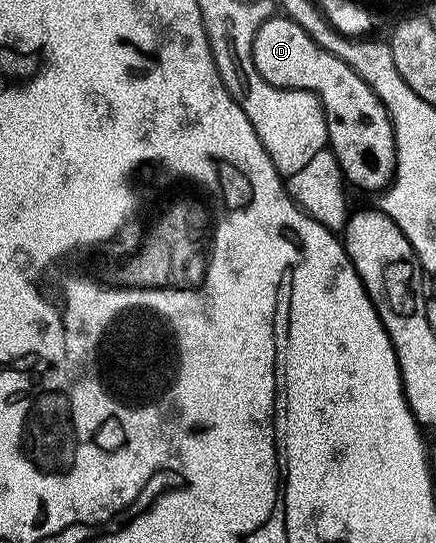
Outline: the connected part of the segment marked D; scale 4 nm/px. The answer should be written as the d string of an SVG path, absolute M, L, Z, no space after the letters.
M272 16L261 23L253 36L251 59L259 75L271 86L308 90L317 95L327 121L329 149L348 183L374 192L391 185L395 177L395 128L373 88L349 64L315 45L305 28L286 16Z

